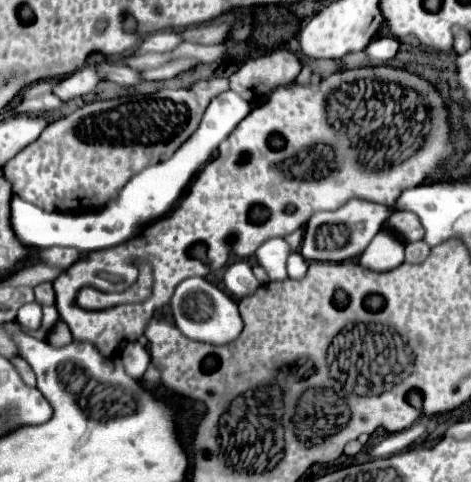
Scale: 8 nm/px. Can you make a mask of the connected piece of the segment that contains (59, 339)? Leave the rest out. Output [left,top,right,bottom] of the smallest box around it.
[49,322,73,346]

